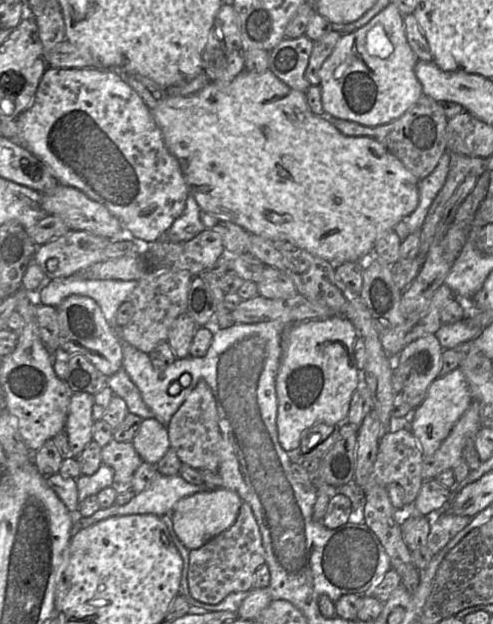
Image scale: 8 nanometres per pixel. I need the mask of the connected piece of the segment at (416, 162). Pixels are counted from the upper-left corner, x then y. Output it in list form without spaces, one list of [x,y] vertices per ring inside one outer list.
[[[424,94],[403,115],[384,125],[368,127],[327,113],[321,117],[345,136],[366,136],[377,140],[419,180],[434,171],[441,156],[447,151],[446,127],[449,119],[438,101]]]

